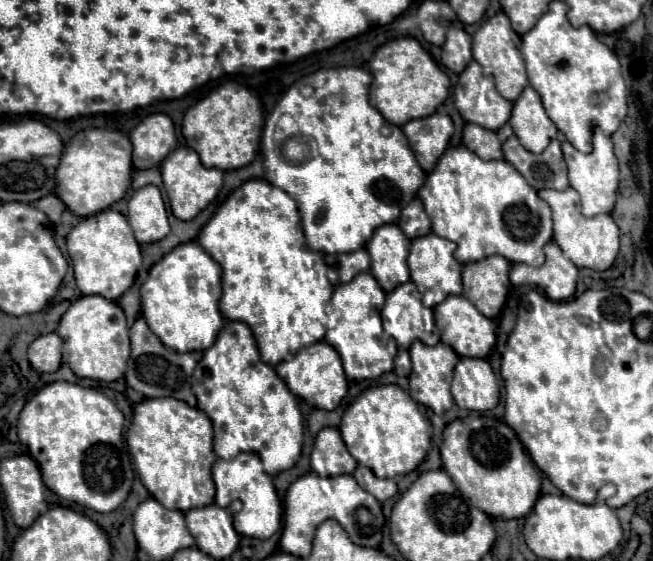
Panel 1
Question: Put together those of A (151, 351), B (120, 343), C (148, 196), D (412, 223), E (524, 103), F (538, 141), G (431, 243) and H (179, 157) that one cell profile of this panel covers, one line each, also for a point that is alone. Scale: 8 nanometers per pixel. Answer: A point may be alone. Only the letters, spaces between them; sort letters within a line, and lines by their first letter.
A
B
C
D
E F
G
H

